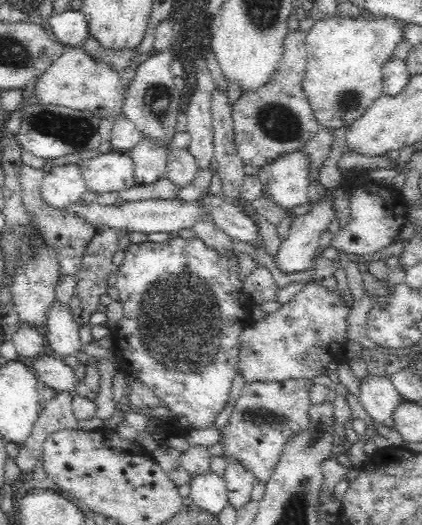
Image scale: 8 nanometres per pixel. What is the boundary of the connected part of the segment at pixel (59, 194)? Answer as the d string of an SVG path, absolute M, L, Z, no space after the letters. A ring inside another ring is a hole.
M78 163L52 167L40 184L40 197L51 209L73 206L85 194L86 184Z

